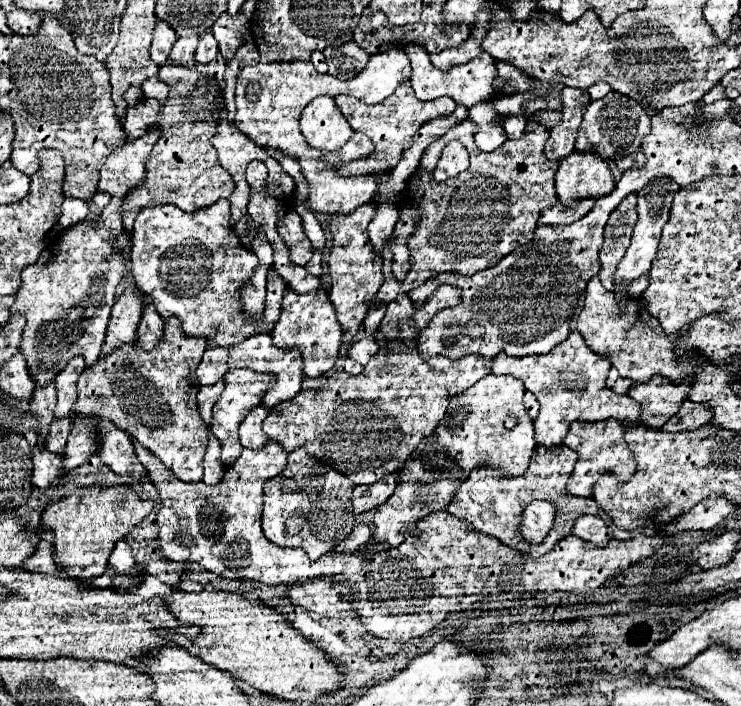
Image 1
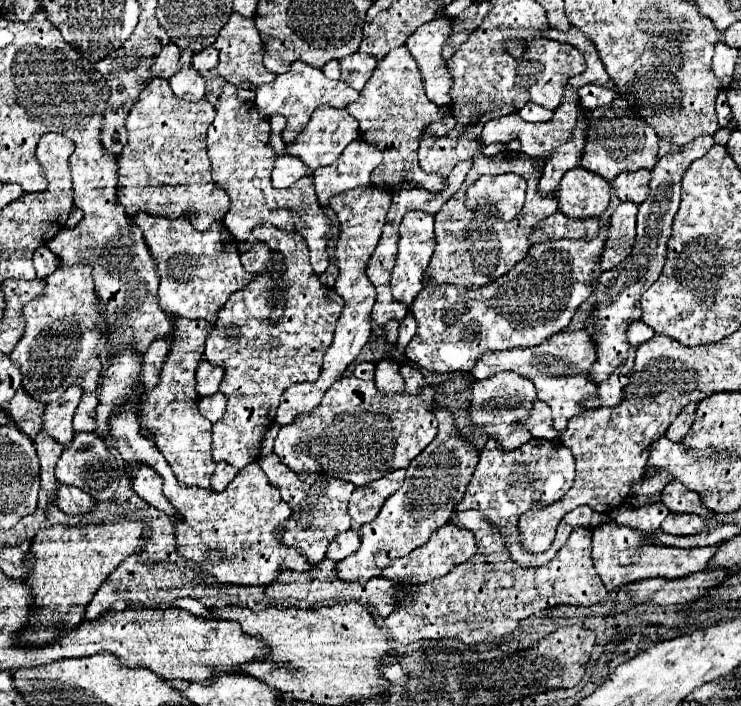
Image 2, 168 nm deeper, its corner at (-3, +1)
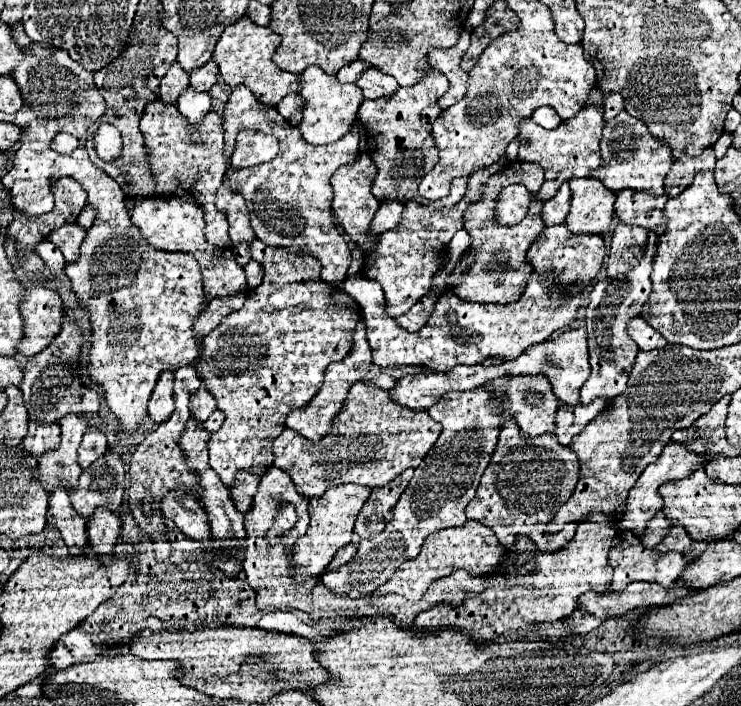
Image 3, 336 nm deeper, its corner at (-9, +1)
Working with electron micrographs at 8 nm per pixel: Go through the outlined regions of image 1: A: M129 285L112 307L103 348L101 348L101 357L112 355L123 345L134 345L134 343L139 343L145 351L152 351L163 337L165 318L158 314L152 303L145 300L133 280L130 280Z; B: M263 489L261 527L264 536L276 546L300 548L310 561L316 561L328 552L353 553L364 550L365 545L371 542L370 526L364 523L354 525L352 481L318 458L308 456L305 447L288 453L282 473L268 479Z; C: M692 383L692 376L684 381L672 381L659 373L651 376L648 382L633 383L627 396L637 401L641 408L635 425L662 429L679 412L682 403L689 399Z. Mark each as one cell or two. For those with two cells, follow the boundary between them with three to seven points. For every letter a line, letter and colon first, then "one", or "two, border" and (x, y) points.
A: two, border (146, 301), (142, 305), (136, 329), (137, 342)
B: two, border (354, 525), (344, 538), (333, 551)
C: one

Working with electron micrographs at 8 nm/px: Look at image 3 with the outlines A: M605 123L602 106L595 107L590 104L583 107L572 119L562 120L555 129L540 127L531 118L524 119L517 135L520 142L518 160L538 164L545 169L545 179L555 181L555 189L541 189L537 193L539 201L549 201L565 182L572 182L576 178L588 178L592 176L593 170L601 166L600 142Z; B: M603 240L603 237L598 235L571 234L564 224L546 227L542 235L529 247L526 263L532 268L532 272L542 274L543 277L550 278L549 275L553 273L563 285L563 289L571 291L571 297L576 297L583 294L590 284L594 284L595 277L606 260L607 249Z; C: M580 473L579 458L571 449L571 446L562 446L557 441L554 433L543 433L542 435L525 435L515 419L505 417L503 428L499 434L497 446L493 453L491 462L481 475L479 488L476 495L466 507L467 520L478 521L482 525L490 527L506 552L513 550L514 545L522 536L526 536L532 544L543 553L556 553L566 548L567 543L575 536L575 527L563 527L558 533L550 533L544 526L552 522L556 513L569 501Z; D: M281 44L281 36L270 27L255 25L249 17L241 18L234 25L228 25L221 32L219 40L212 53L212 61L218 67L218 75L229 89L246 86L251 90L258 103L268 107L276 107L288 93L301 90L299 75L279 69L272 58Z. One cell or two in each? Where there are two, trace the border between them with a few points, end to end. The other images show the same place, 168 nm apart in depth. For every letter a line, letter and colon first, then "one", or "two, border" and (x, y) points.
A: one
B: one
C: one
D: one

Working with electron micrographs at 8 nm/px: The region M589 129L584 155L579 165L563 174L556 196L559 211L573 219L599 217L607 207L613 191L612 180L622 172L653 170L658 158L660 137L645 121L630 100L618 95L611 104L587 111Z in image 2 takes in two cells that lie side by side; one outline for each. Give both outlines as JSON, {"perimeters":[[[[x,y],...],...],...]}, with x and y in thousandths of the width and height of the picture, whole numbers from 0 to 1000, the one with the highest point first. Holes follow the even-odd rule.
{"perimeters":[[[[834,135],[829,143],[825,143],[825,147],[792,157],[792,164],[795,183],[788,220],[781,227],[784,237],[815,251],[822,258],[826,258],[839,244],[881,241],[884,238],[891,194],[852,147],[850,142]]],[[[779,234],[779,237],[773,237],[773,239],[760,246],[754,261],[754,269],[750,275],[754,286],[754,299],[773,310],[808,307],[822,293],[826,271],[826,258],[799,242],[792,242],[784,234]]]]}

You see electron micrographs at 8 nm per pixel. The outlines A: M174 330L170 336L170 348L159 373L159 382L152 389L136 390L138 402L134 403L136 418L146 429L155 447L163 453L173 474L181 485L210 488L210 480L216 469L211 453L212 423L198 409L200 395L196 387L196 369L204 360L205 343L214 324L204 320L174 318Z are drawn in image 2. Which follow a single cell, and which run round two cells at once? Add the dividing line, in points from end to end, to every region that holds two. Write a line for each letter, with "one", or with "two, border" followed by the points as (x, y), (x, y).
A: one

